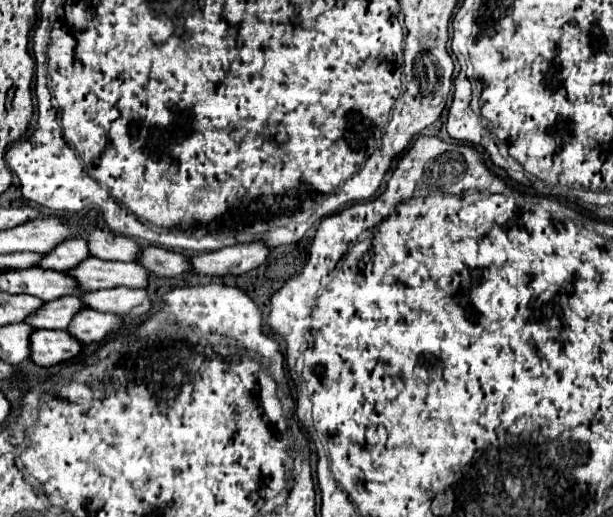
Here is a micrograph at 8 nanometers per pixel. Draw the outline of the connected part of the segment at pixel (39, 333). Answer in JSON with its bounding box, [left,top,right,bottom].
[30,329,82,367]

